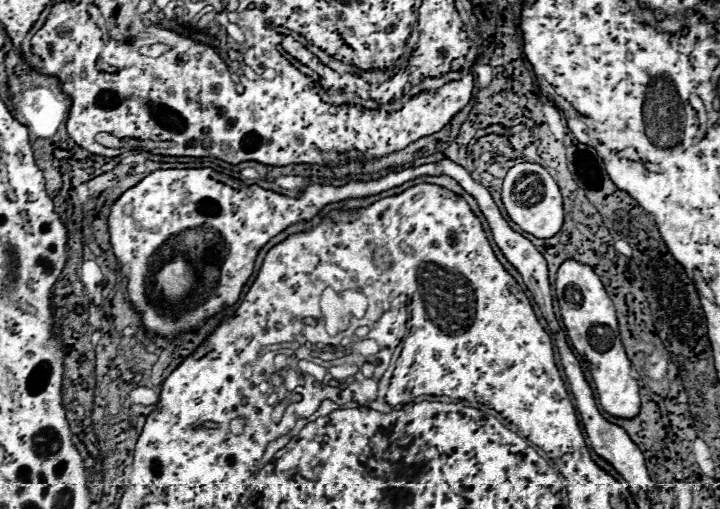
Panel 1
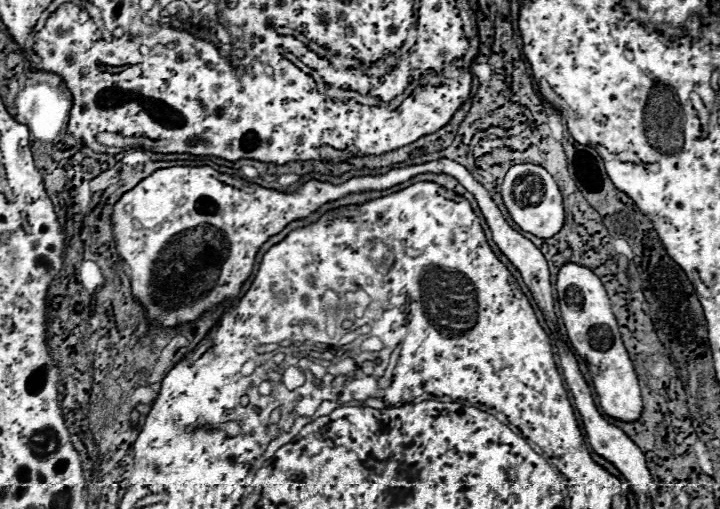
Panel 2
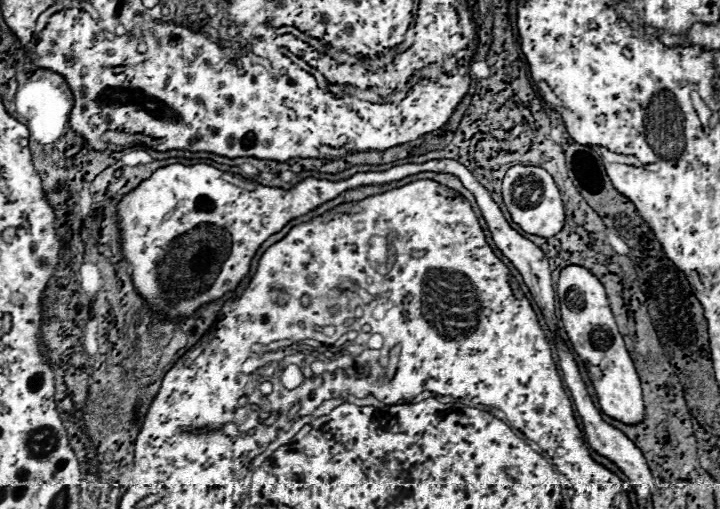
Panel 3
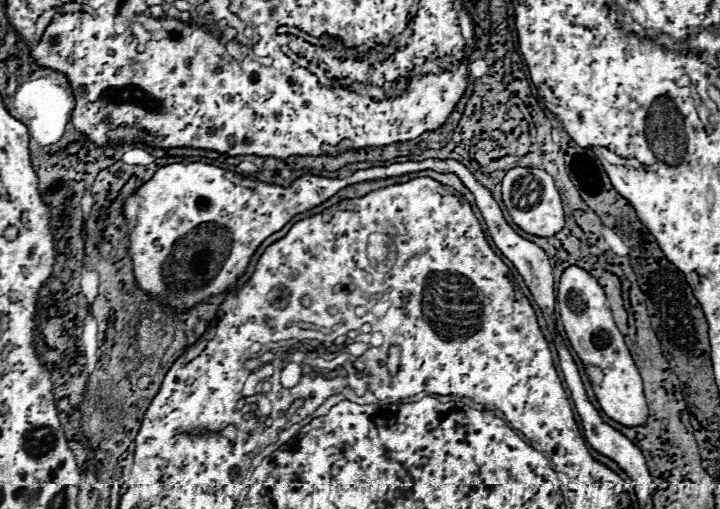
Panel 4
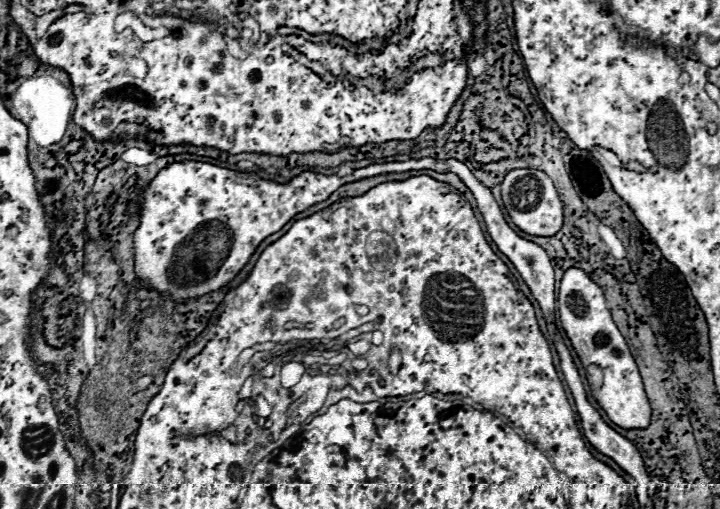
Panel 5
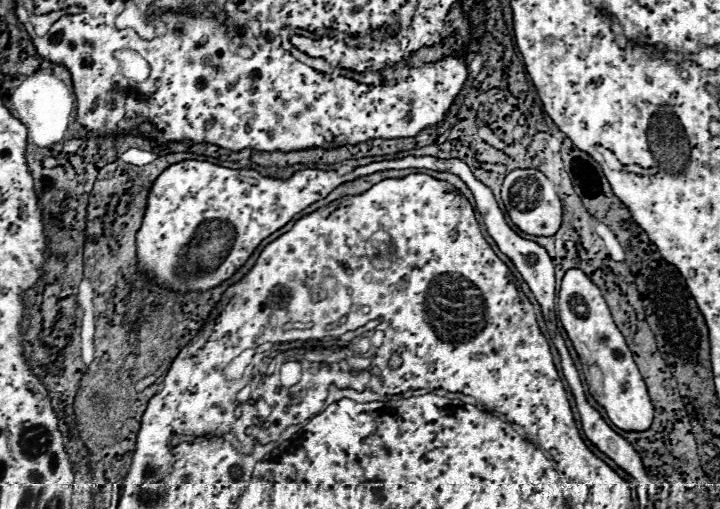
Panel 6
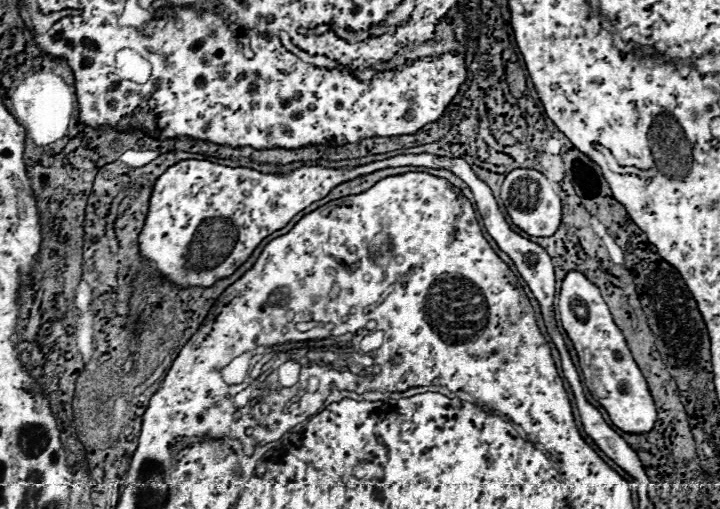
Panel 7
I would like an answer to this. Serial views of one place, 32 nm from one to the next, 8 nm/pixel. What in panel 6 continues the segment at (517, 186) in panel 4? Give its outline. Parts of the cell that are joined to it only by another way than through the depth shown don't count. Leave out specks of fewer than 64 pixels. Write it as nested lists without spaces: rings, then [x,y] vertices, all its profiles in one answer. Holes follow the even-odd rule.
[[[532,168],[512,170],[502,184],[502,202],[512,222],[530,236],[554,236],[562,222],[562,204],[554,192],[554,184],[540,172]]]

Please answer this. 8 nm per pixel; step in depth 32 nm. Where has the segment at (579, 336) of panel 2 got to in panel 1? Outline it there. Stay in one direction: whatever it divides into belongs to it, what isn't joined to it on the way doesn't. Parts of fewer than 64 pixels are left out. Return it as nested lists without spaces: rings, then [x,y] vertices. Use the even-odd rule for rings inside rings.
[[[566,260],[556,274],[556,296],[562,320],[566,320],[566,330],[572,340],[572,346],[592,366],[592,378],[602,408],[616,418],[636,418],[640,412],[640,388],[630,374],[632,364],[620,342],[616,312],[600,278],[590,266],[580,264],[576,260]]]

